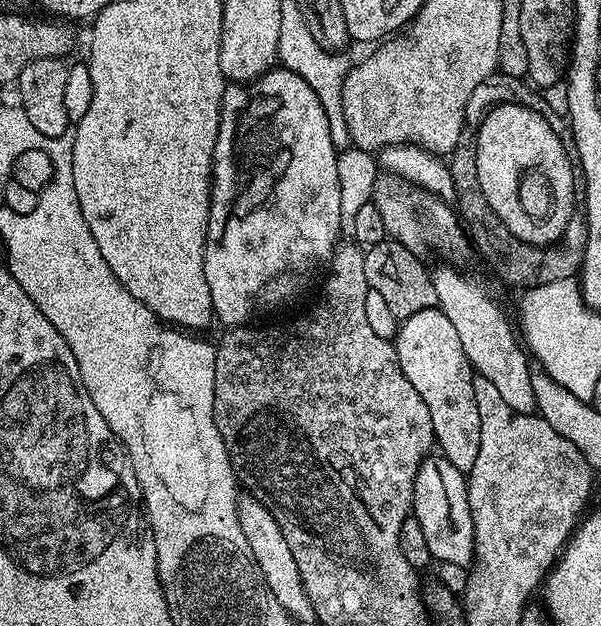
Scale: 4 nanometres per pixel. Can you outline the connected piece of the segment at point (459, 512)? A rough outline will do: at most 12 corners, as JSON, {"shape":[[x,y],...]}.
{"shape":[[431,454],[414,479],[413,519],[435,561],[469,565],[467,477]]}

